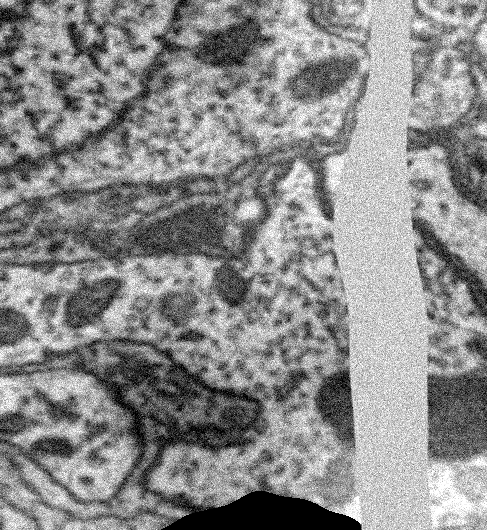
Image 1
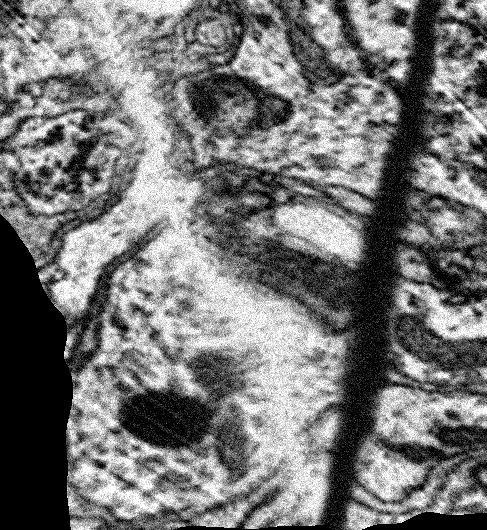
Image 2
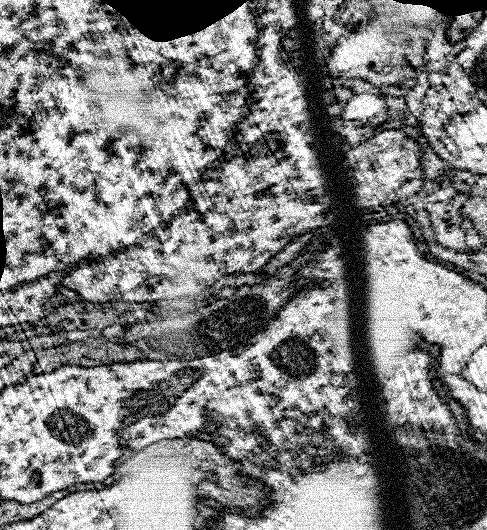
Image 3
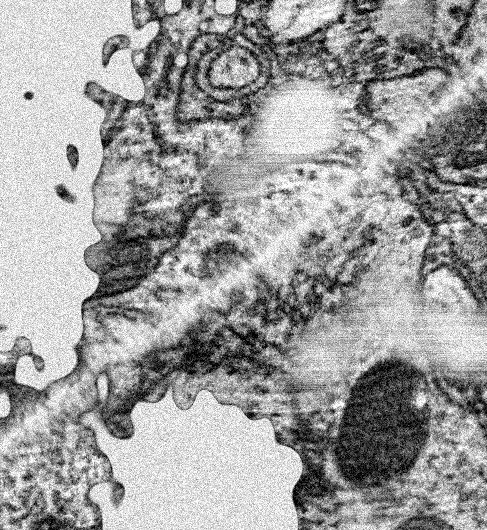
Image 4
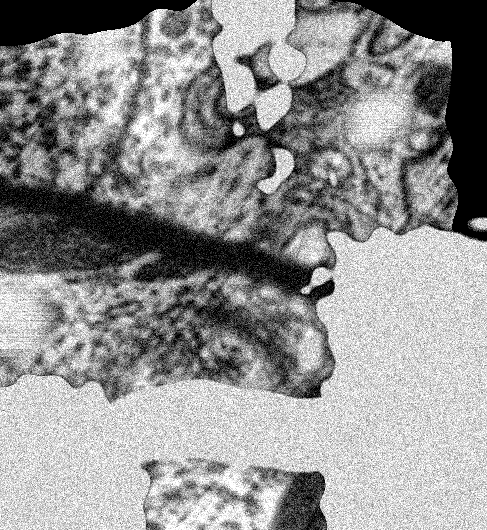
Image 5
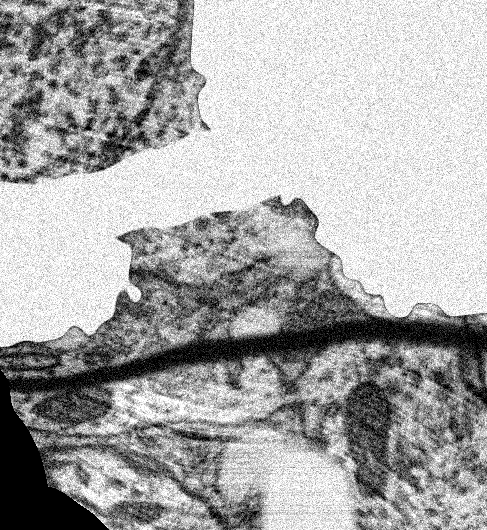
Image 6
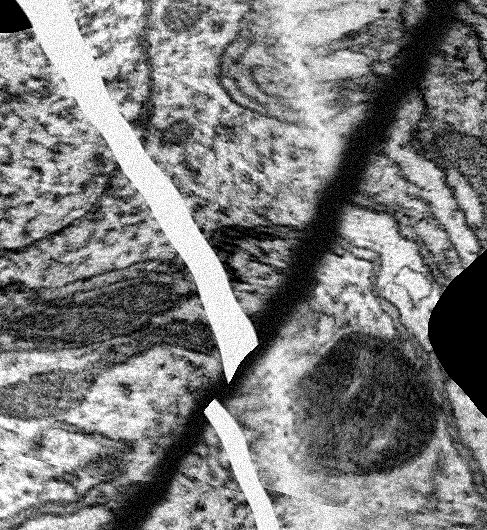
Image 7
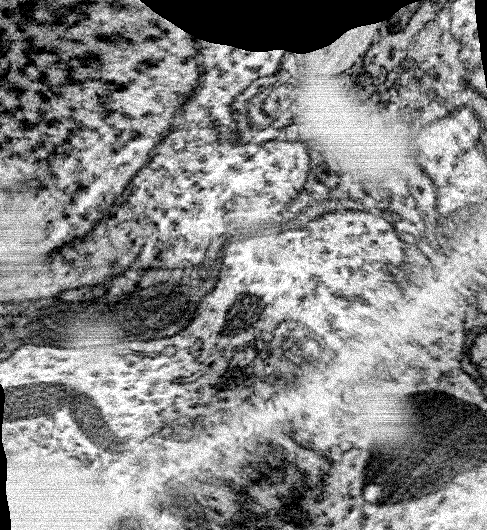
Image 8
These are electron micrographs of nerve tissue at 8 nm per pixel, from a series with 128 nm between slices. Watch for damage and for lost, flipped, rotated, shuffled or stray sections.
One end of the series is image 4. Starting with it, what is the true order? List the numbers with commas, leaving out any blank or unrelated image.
4, 8, 5, 7, 3, 1, 2, 6

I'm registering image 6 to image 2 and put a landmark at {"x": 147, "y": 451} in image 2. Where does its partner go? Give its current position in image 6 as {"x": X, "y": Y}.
{"x": 447, "y": 504}

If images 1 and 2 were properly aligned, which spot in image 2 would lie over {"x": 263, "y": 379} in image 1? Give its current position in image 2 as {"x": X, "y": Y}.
{"x": 325, "y": 400}

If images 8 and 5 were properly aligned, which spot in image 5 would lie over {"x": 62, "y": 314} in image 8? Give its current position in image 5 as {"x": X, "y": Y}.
{"x": 24, "y": 227}

